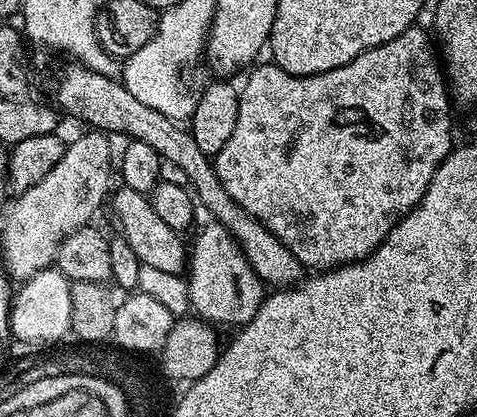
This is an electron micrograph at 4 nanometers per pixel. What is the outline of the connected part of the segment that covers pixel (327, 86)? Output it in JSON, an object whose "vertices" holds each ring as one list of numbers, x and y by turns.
{"vertices":[[412,26,404,29,400,37,392,37,392,41,360,53,360,57,348,61,348,65,340,65,336,69,328,69,315,75,293,75,277,67,273,61,259,62,249,72,251,75,247,77,246,84,241,84,238,93,240,113,236,113,236,130,232,132,232,138,224,144,224,149,220,149,220,153,212,159,216,177,220,177,224,189,228,191,234,203,239,203,247,213,259,219,281,243,292,249,303,268,333,269,343,267,345,263,354,265,372,254,384,241,384,237,388,237,390,230,422,200,436,169,450,156,452,144,455,142,454,135,450,132,452,99,448,94,448,83,444,78,439,56,438,59,434,56,433,46,435,47,435,44,429,30]]}

